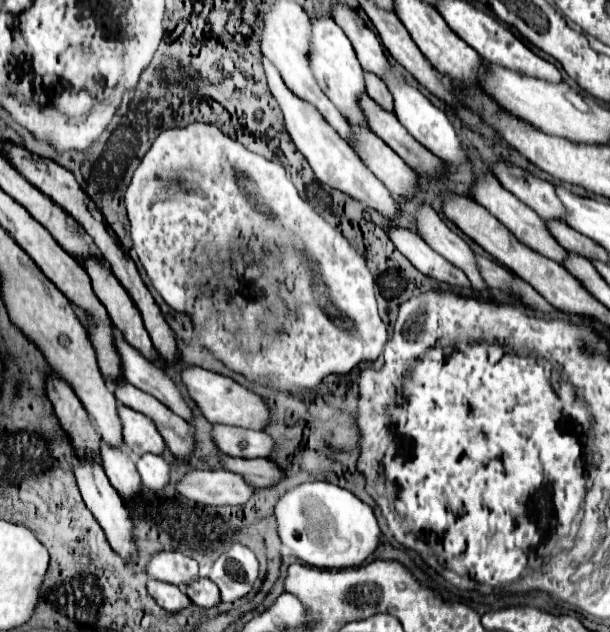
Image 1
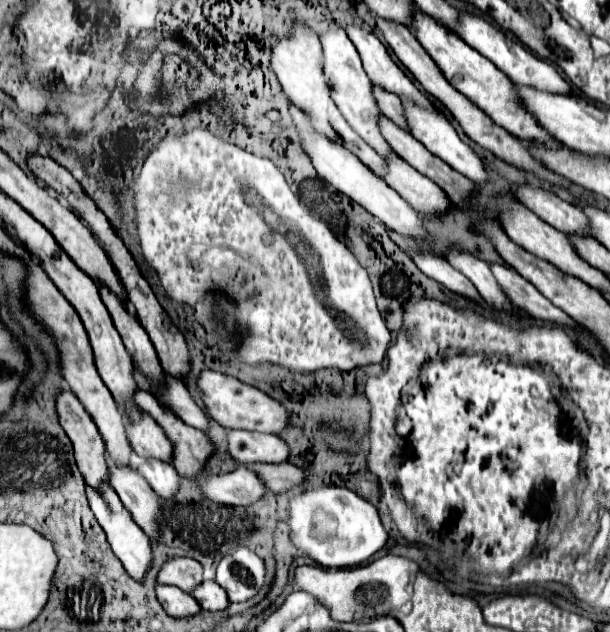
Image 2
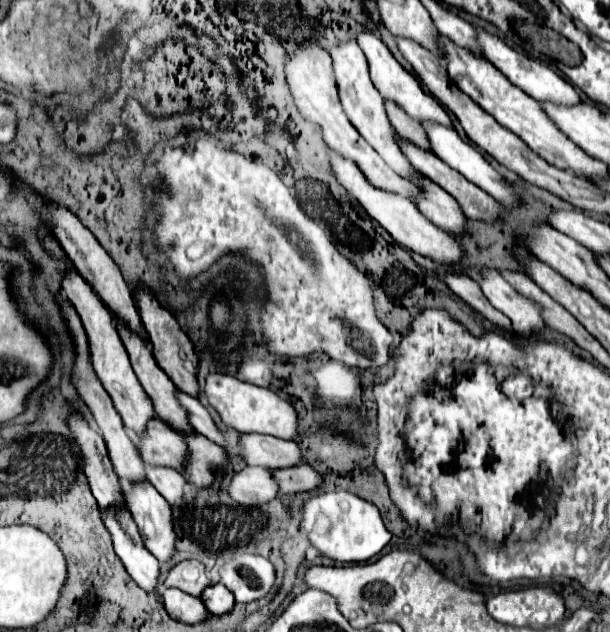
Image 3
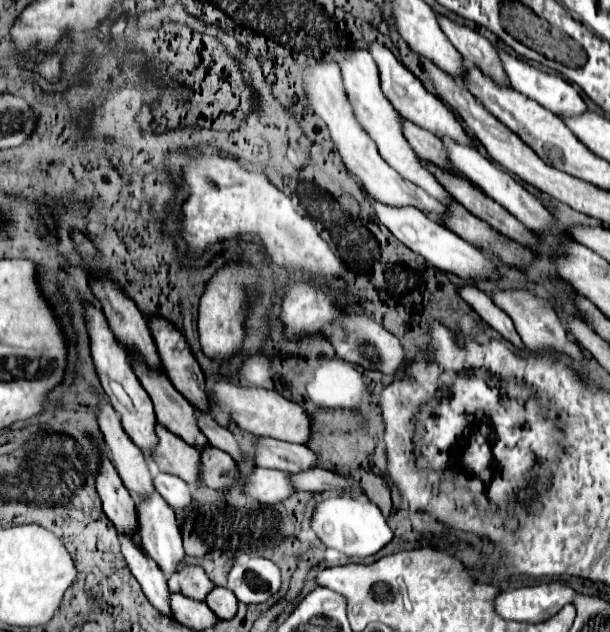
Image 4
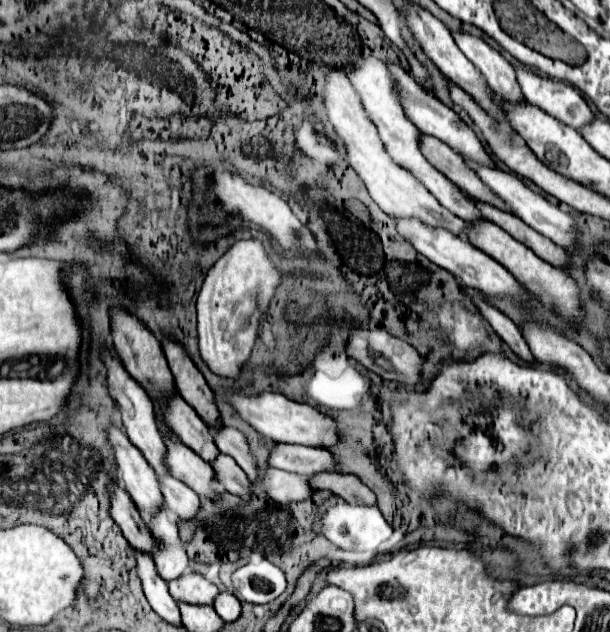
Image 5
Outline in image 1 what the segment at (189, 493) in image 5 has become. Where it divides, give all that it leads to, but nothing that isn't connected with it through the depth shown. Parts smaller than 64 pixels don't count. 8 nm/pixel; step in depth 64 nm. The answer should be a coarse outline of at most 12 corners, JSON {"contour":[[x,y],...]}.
{"contour":[[144,454],[136,462],[142,484],[164,490],[170,466],[162,456]]}

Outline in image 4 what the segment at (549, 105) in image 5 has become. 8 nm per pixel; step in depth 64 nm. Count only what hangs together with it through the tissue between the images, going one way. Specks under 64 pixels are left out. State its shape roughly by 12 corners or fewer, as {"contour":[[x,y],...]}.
{"contour":[[500,52],[512,88],[560,118],[586,110],[556,74]]}

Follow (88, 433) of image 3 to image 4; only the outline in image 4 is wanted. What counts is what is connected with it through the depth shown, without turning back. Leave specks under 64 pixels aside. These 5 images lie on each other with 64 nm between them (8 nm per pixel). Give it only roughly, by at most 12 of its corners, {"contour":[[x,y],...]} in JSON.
{"contour":[[104,456],[96,488],[118,534],[138,536],[136,504]]}

